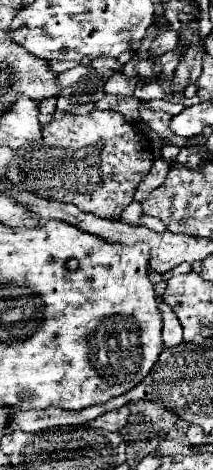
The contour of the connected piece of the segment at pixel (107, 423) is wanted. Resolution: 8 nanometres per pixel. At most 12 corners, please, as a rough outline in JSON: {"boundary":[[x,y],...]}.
{"boundary":[[128,406],[104,412],[86,426],[118,432],[126,424]]}

